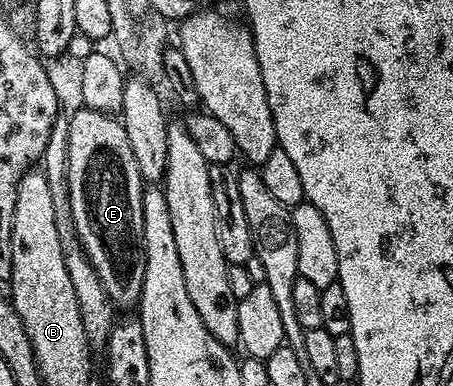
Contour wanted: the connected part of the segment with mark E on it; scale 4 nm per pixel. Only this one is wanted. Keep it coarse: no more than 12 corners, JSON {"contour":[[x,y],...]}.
{"contour":[[123,120],[69,123],[77,237],[109,301],[139,306],[140,180]]}

